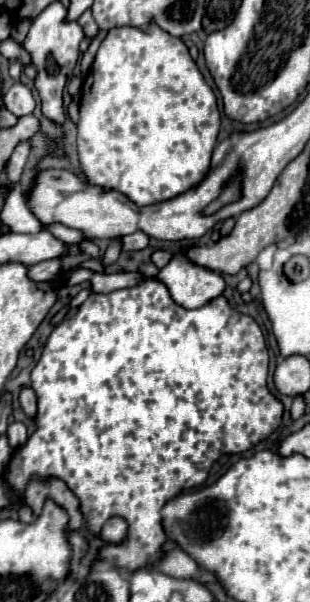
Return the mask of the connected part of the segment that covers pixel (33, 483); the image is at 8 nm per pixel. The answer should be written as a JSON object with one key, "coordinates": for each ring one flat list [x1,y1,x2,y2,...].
{"coordinates":[[35,478,29,480,23,490,25,502,31,506,33,514,41,512,41,506,45,498,53,498,59,506,67,510,69,518,69,530,79,530,83,526,83,512,79,508,77,496,67,488,67,484,59,478]]}

